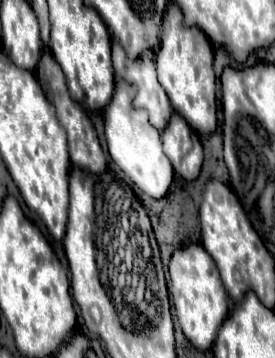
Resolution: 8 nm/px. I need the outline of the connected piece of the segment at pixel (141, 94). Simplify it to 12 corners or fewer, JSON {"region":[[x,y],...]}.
{"region":[[112,44],[116,78],[136,86],[136,102],[164,132],[172,116],[154,54],[130,60]]}

